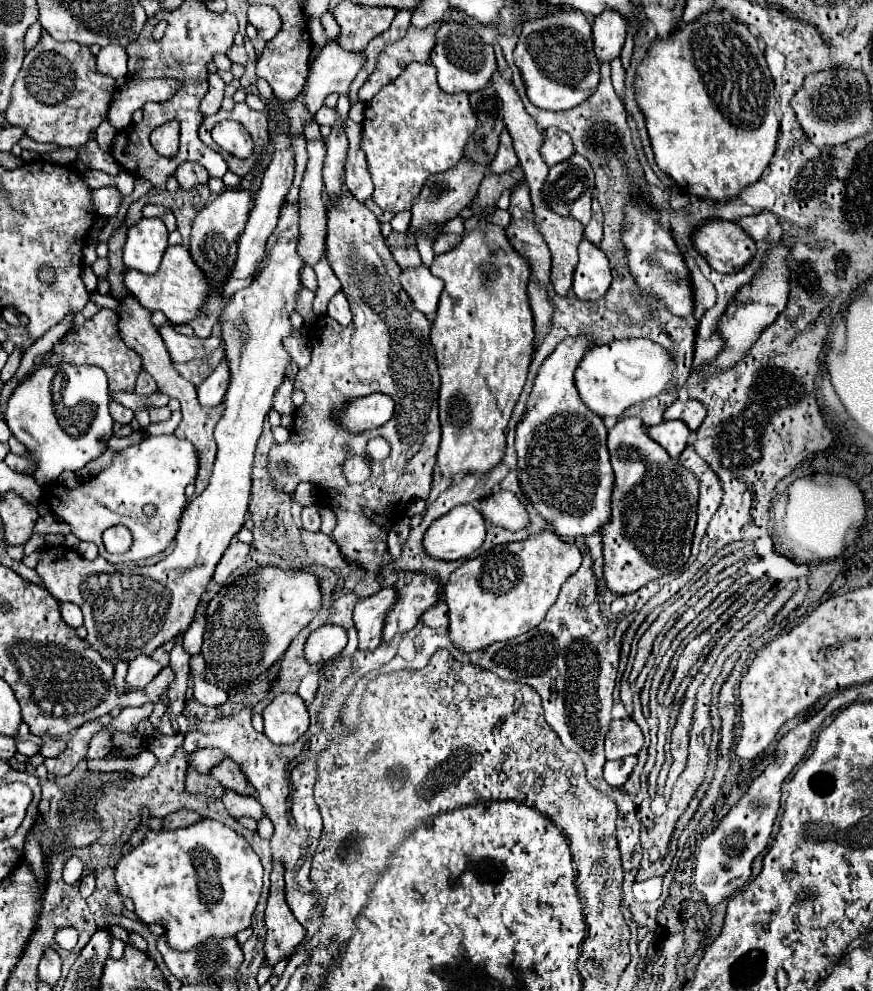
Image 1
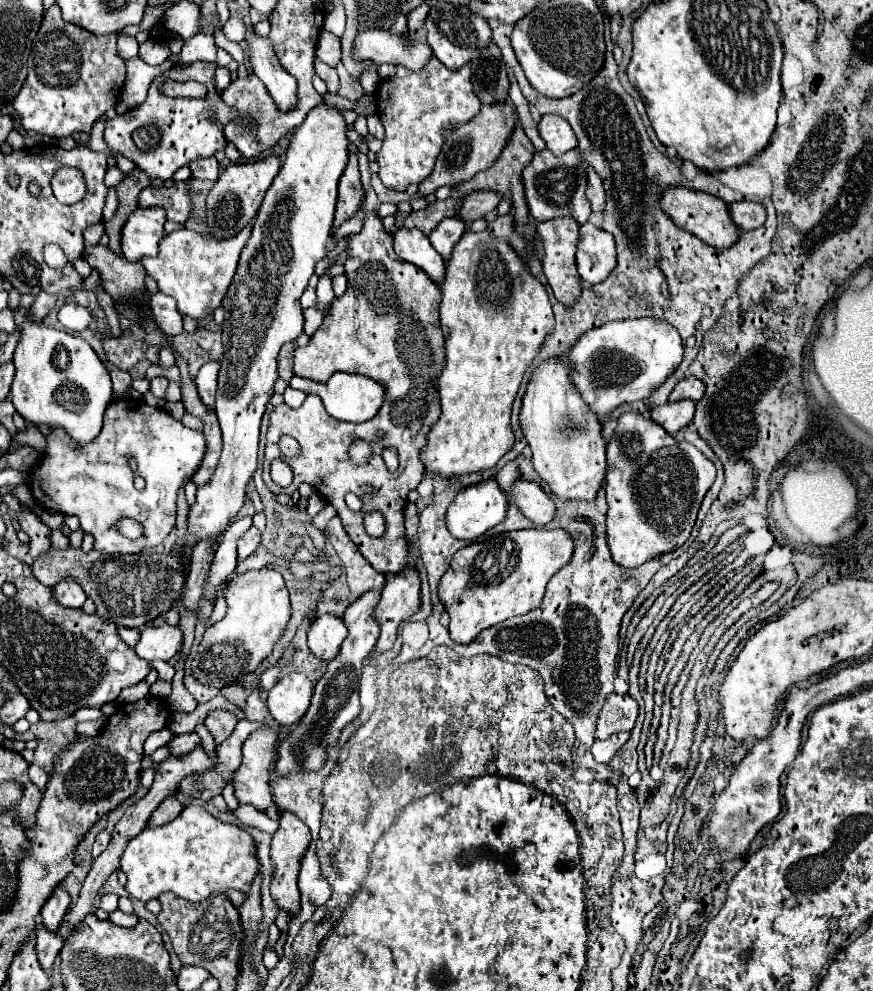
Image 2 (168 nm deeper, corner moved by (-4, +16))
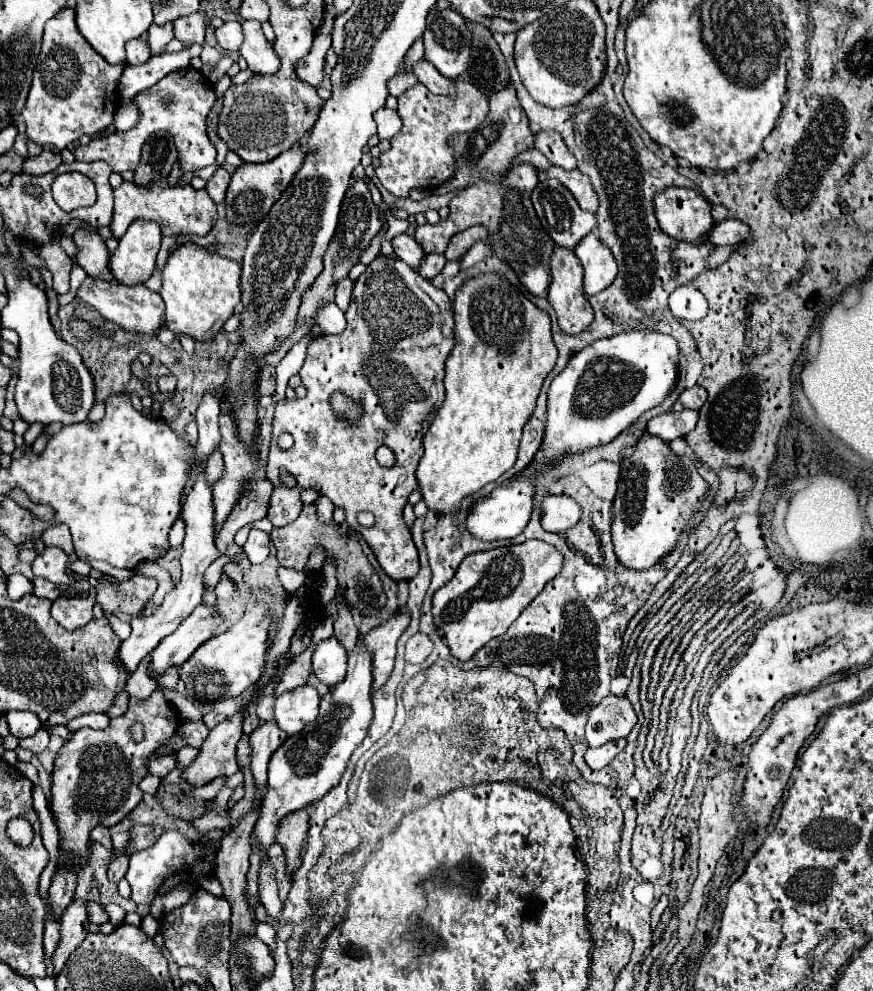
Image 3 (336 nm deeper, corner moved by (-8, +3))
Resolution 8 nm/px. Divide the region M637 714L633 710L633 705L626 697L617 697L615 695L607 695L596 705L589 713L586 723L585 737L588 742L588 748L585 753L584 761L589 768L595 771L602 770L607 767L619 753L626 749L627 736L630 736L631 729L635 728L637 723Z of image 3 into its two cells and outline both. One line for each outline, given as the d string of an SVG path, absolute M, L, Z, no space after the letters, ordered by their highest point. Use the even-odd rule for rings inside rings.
M607 695L589 713L585 728L588 747L597 748L609 741L626 739L635 728L637 718L629 699Z
M625 739L609 741L606 745L601 747L592 748L588 747L585 753L584 761L589 765L589 768L595 771L602 770L607 767L619 753L626 749L627 741Z

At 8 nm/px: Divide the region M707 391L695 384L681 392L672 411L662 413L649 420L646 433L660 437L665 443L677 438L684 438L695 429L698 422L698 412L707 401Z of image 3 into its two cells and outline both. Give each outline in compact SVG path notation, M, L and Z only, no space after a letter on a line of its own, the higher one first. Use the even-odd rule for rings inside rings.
M695 384L694 387L686 388L681 392L677 401L672 407L674 412L683 410L700 411L705 401L707 401L707 391L704 387Z
M668 411L657 415L646 424L646 433L660 437L665 443L677 438L684 438L695 429L698 422L698 411Z

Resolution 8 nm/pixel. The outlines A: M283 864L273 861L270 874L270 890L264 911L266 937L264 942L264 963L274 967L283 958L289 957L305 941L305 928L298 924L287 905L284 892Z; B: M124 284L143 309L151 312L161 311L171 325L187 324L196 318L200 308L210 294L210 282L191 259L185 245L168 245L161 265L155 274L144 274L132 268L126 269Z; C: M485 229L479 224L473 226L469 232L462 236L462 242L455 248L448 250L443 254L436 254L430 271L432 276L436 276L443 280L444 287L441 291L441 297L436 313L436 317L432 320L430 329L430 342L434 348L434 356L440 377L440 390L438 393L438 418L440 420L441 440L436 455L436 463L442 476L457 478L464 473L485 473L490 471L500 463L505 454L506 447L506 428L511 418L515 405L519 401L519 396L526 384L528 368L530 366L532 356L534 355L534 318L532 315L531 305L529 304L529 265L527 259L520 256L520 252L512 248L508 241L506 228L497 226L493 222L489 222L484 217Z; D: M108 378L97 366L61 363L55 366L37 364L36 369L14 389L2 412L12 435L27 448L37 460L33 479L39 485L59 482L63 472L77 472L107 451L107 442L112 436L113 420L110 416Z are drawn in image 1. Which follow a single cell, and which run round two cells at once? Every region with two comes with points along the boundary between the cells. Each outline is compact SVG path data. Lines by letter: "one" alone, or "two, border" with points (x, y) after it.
A: one
B: one
C: one
D: one

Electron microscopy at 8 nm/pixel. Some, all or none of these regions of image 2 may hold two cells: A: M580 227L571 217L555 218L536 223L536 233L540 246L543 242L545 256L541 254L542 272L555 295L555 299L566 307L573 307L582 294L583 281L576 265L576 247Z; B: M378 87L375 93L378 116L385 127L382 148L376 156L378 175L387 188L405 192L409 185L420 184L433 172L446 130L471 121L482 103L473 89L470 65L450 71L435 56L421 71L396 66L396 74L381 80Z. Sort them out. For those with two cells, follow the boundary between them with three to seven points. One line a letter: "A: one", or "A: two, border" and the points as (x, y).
A: one
B: one

